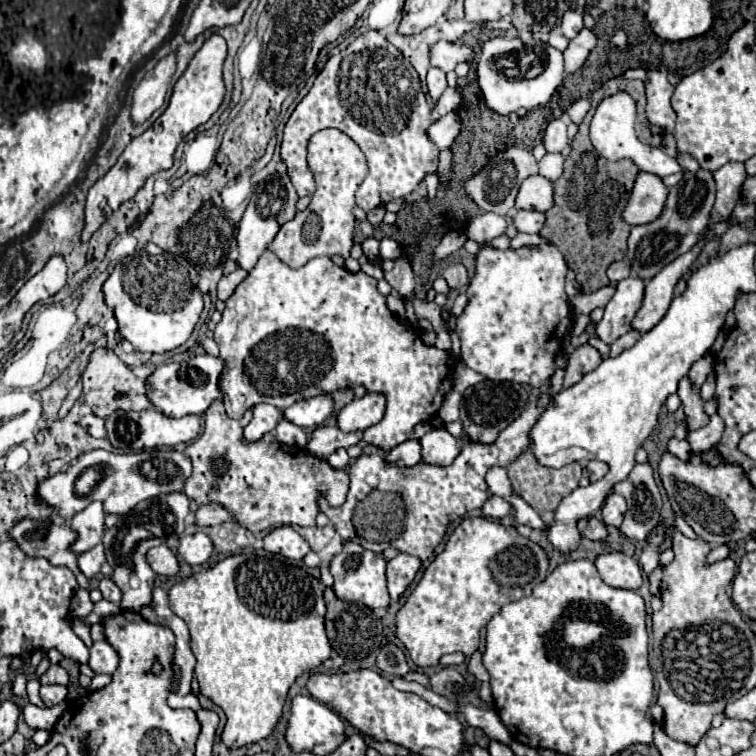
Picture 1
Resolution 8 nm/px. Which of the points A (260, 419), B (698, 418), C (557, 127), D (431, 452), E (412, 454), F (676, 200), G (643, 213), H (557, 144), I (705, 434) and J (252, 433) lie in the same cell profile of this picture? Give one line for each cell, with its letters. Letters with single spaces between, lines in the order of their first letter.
A J
B
C H
D
E
F
G
I

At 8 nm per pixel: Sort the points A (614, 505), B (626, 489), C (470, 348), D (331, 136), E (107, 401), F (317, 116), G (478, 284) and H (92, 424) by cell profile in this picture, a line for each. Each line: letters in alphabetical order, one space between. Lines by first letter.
A
B
C G
D
E
F
H

